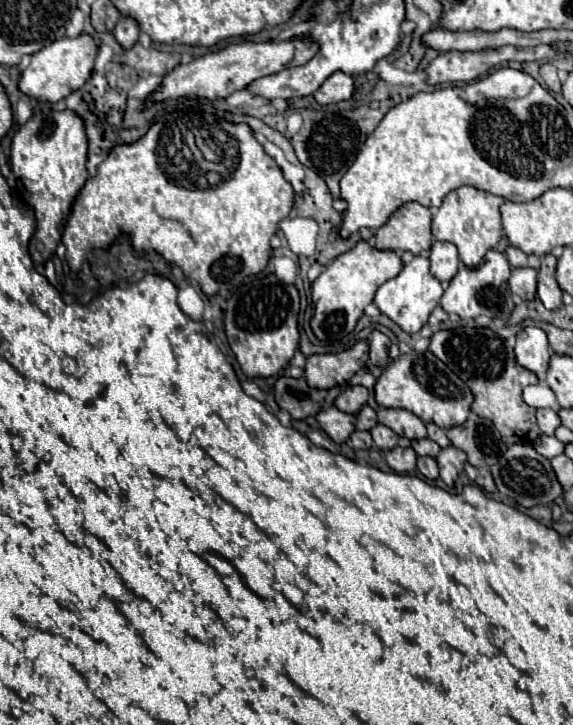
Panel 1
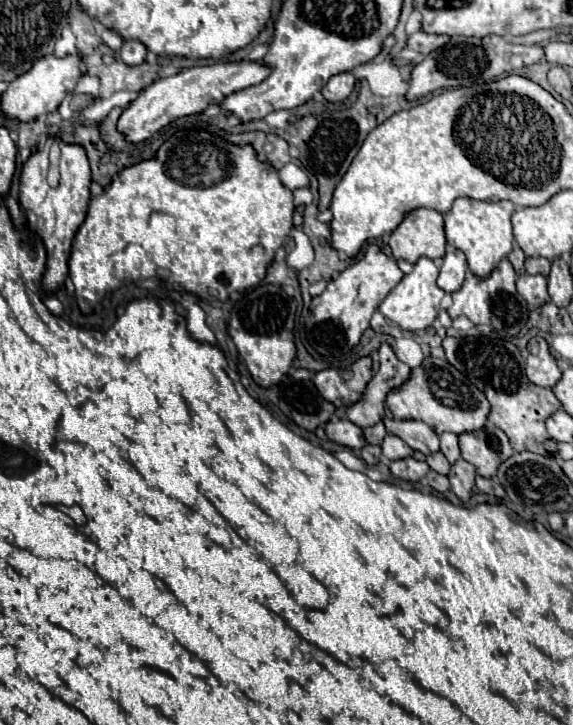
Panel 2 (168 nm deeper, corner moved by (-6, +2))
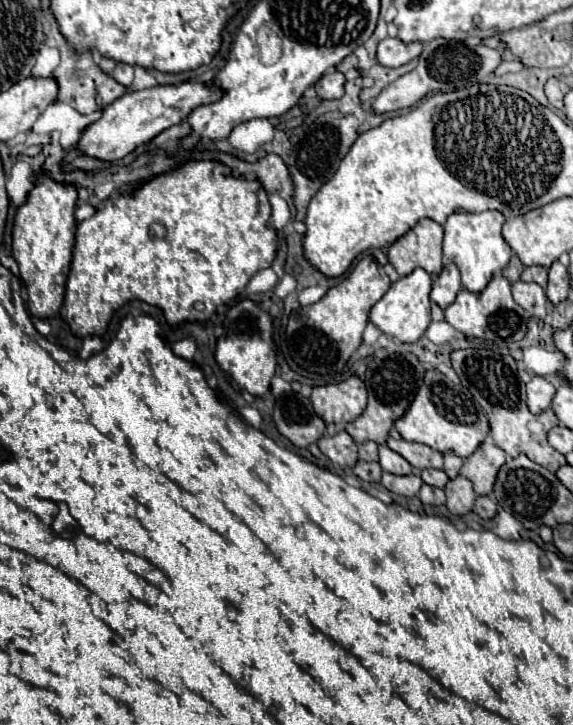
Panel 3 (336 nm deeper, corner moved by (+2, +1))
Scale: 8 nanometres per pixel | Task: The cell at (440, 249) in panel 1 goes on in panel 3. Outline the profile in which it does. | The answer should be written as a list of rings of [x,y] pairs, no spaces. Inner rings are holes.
[[[448,262],[448,264],[442,268],[442,272],[434,278],[430,298],[432,298],[432,302],[436,302],[440,308],[446,308],[446,306],[452,304],[452,300],[456,298],[460,286],[462,286],[462,284],[460,284],[460,270],[456,268],[456,264]]]

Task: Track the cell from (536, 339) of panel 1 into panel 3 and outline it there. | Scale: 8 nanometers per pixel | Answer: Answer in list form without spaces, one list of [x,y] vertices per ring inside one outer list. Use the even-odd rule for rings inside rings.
[[[534,376],[526,384],[526,392],[528,392],[528,408],[530,408],[530,412],[542,412],[544,408],[550,406],[556,388],[544,376]]]

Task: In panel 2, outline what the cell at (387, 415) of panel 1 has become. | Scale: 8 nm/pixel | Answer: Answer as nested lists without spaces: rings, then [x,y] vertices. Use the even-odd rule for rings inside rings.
[[[384,419],[384,425],[388,433],[404,439],[406,445],[410,445],[414,451],[420,451],[424,455],[440,451],[440,439],[438,435],[424,425],[422,421],[398,421],[398,419]]]

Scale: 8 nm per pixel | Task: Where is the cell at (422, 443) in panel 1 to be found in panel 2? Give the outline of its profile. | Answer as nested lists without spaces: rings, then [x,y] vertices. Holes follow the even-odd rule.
[[[430,453],[426,457],[426,463],[430,465],[432,471],[436,471],[440,475],[448,475],[448,471],[450,471],[450,463],[448,463],[448,459],[444,459],[442,453]]]

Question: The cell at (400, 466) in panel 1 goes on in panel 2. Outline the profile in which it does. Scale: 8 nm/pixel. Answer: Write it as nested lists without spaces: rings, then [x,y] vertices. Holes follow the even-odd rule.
[[[412,457],[390,463],[390,471],[392,471],[394,477],[404,479],[404,481],[412,481],[412,483],[420,481],[420,479],[428,473],[428,469],[430,469],[430,467],[428,467],[424,461],[416,461],[416,459],[412,459]]]

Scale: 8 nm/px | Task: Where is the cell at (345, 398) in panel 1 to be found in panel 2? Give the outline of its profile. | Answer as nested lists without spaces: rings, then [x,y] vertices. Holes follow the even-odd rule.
[[[384,343],[380,347],[380,369],[374,379],[368,383],[362,399],[348,407],[348,419],[356,423],[360,429],[372,427],[372,423],[380,423],[384,419],[384,401],[390,391],[404,385],[410,379],[412,369],[402,363],[392,347]],[[388,355],[388,357],[384,357]]]

